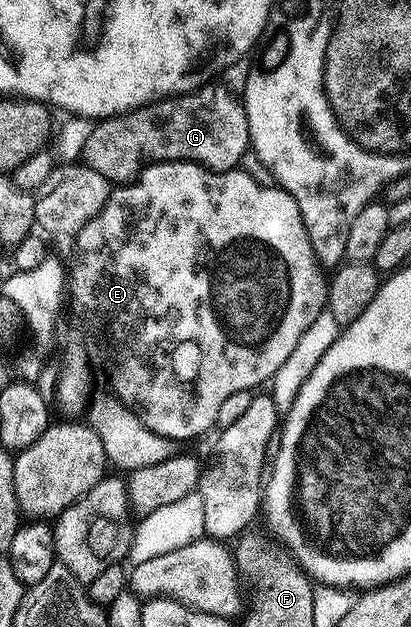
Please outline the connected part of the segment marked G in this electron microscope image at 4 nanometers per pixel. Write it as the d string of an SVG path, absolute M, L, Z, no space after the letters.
M204 84L189 94L152 100L136 110L126 110L123 114L96 121L89 140L83 145L82 161L93 168L93 172L101 172L108 182L126 184L138 178L144 166L152 166L155 162L195 162L206 170L234 170L242 163L250 145L247 109L242 101L222 84Z

